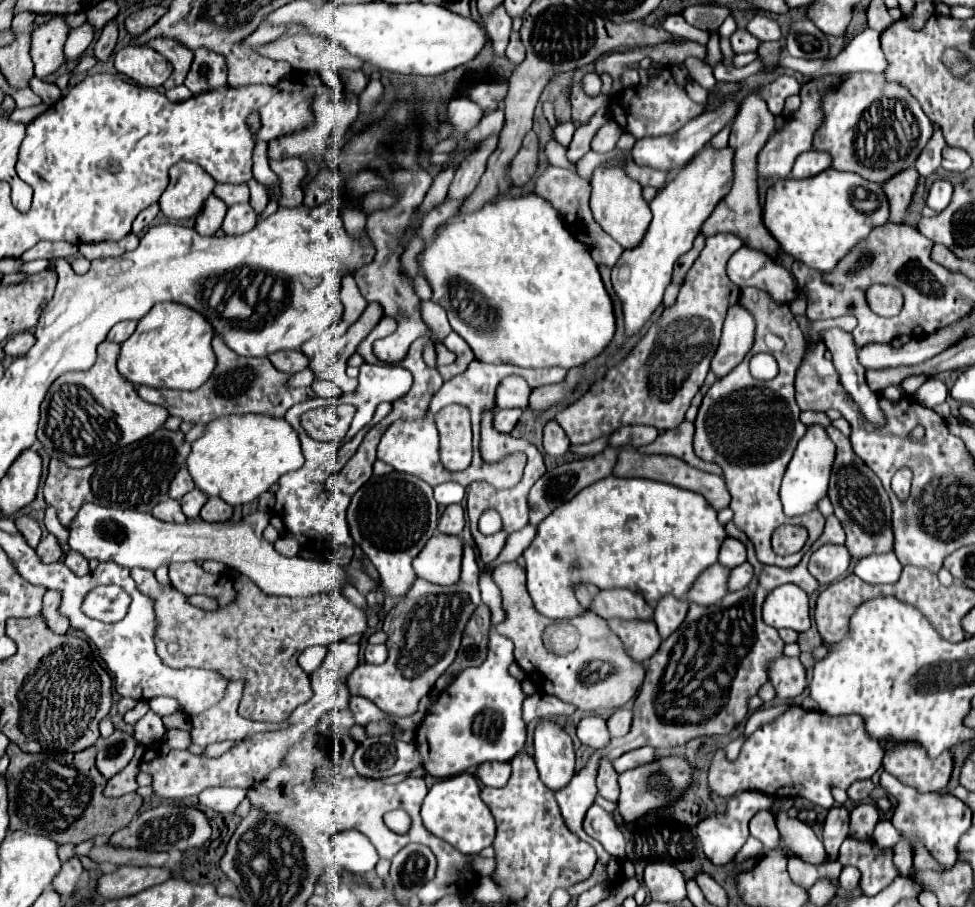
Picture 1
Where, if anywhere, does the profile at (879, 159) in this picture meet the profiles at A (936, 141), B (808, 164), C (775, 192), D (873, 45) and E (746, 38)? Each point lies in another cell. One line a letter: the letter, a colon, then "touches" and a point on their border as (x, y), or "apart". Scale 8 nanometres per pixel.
A: touches (924, 147)
B: touches (826, 152)
C: touches (856, 173)
D: touches (864, 71)
E: apart

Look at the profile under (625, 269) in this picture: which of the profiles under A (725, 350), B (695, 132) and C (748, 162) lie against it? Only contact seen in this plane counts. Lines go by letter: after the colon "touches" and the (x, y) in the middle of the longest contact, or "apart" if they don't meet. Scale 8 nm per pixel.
A: apart
B: touches (693, 156)
C: touches (727, 192)

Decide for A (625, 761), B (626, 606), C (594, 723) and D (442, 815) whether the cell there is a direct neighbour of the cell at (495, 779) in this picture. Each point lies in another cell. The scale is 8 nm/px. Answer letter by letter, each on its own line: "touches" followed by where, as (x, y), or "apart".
A: apart
B: apart
C: apart
D: touches (477, 778)

